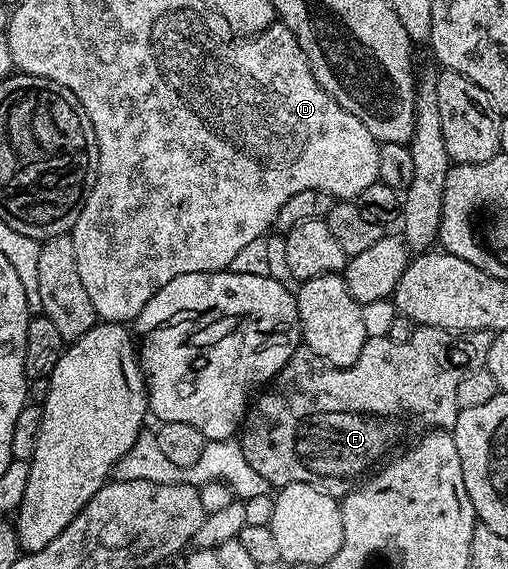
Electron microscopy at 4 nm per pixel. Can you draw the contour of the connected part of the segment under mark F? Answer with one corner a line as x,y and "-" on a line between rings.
427,324
415,327
414,333
406,342
394,342
388,336
369,337
364,350
360,350
360,358
356,358
356,362
347,368
333,368
332,365
320,359
311,348
299,346
292,354
292,358
288,358
286,365
274,375
274,379
270,381
265,391
251,403
246,413
245,421
240,429
240,443
244,450
244,458
248,458
248,466
252,466
252,470
256,470
256,474
260,474
260,478
264,478
267,485
273,486
275,489
283,488
289,484
311,484
317,488
325,489
335,497
347,496
358,487
360,482
367,479
371,470
377,469
391,455
389,452
397,444
403,443
402,445
405,445
407,443
405,440
409,436
415,435
414,437
417,437
419,434
435,430
453,429
460,411
456,390
460,386
460,381
463,380
464,374
483,367
487,347
488,340
485,335
449,332
446,328
437,328

